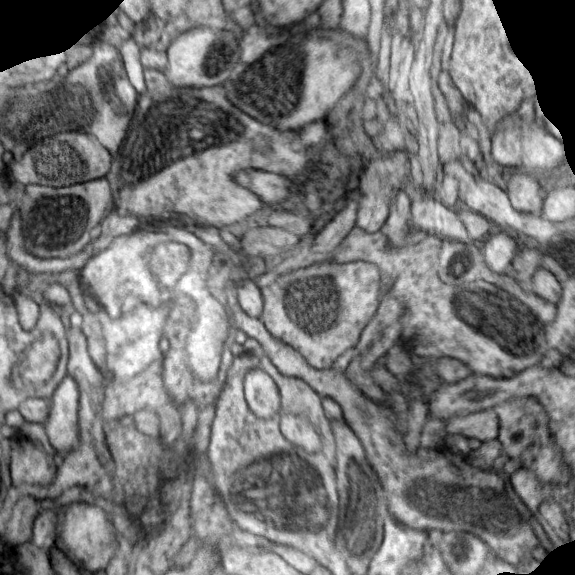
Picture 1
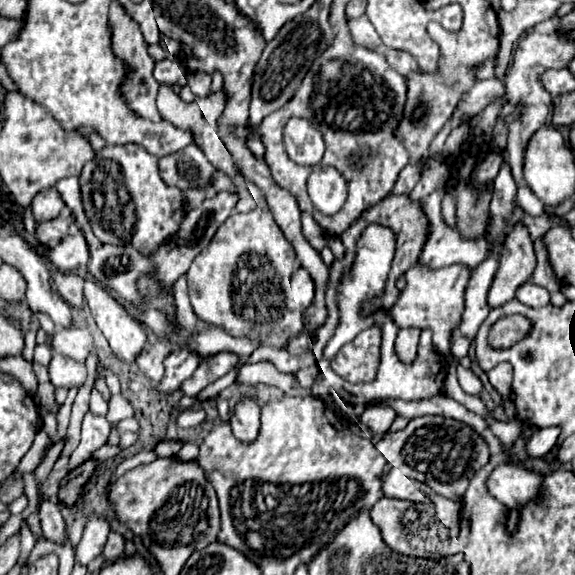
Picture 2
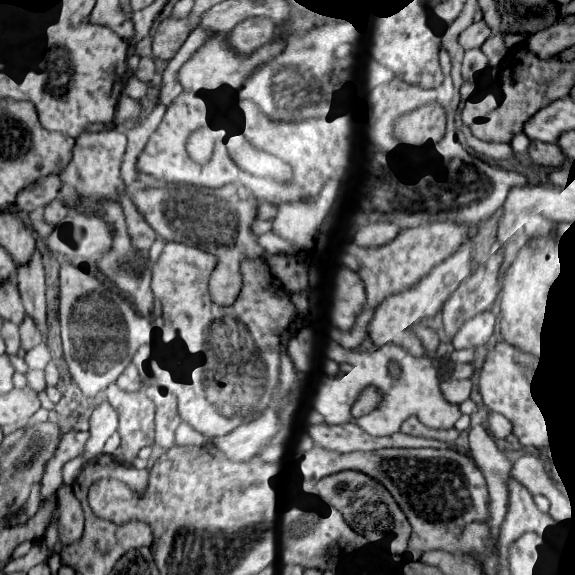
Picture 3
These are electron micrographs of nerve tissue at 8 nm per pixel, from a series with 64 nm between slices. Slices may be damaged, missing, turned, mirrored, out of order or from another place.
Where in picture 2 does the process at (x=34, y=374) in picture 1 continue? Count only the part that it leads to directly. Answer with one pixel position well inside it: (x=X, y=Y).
(x=510, y=331)

